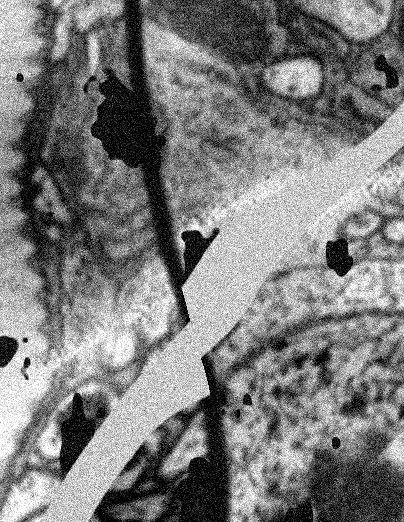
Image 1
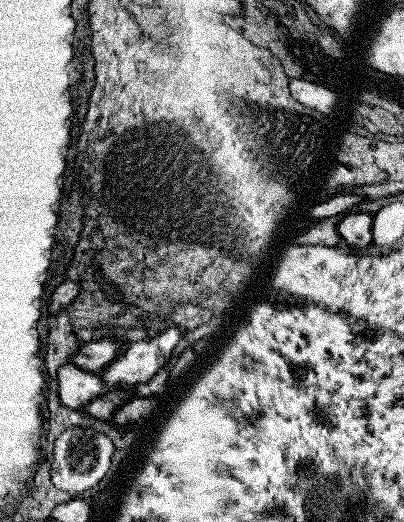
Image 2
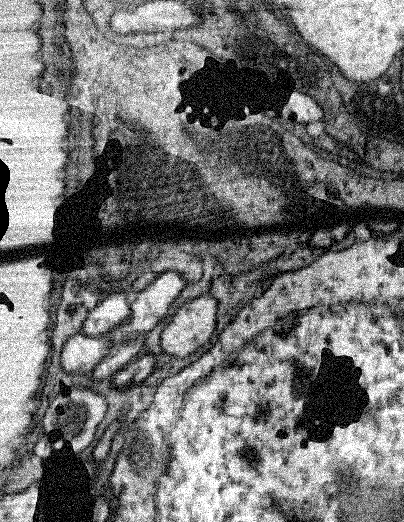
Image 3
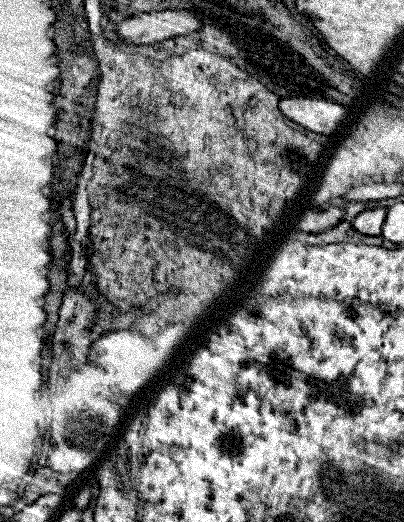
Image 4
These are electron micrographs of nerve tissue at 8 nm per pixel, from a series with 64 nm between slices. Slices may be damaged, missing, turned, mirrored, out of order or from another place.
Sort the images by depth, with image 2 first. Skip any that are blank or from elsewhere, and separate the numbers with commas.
2, 3, 4, 1

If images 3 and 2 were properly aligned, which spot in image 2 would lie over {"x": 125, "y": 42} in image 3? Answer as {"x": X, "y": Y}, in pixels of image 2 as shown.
{"x": 158, "y": 45}

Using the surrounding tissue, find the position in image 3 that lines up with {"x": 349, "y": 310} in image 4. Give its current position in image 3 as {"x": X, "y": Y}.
{"x": 371, "y": 315}

